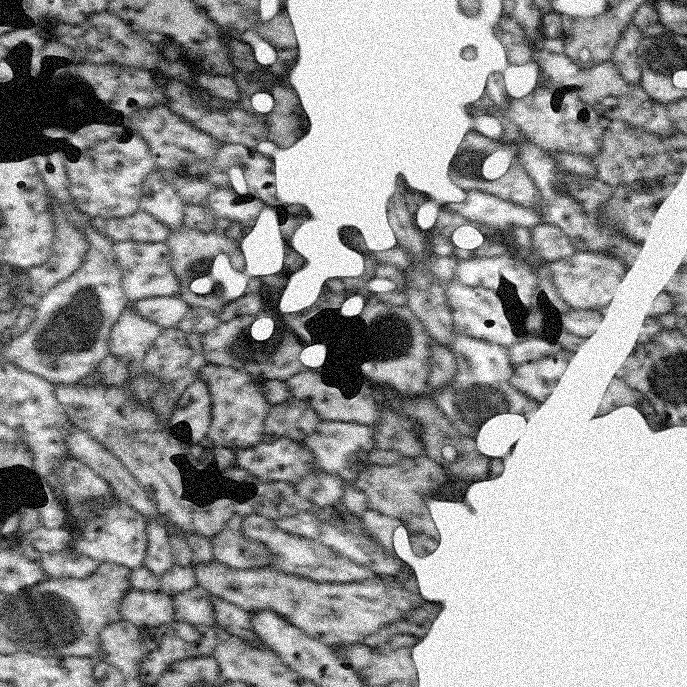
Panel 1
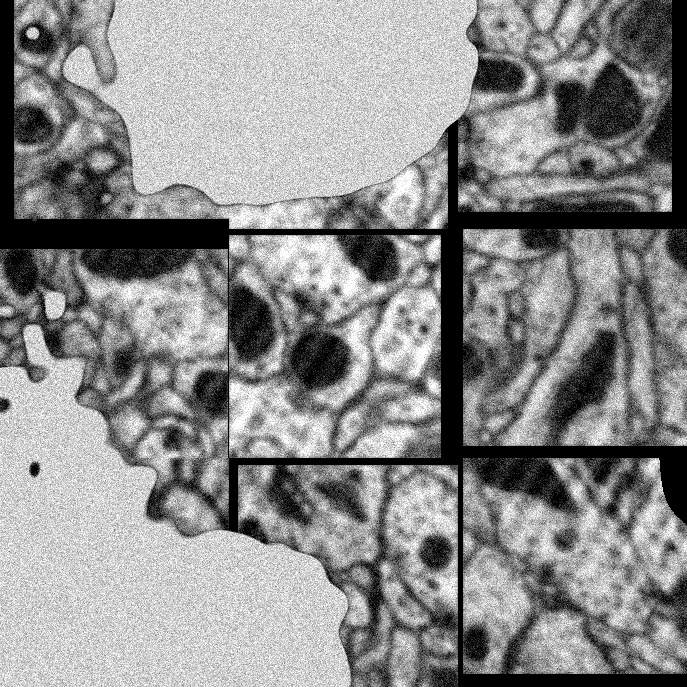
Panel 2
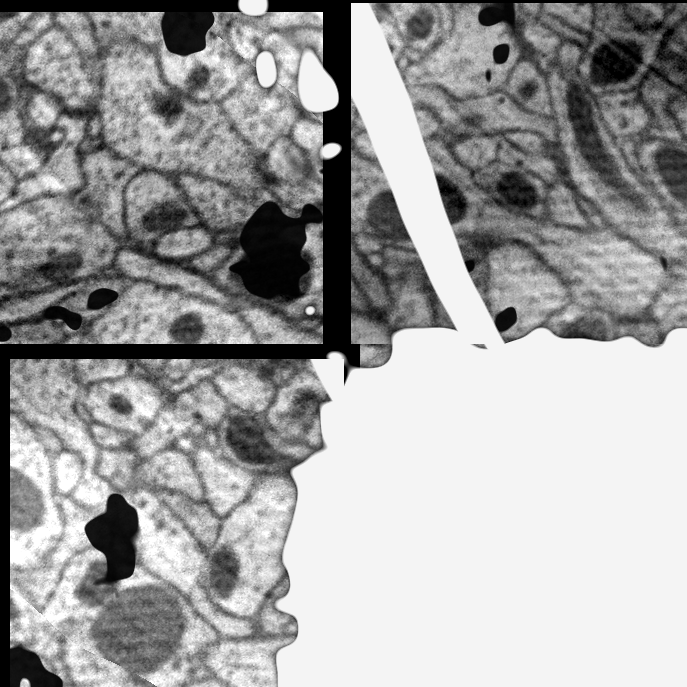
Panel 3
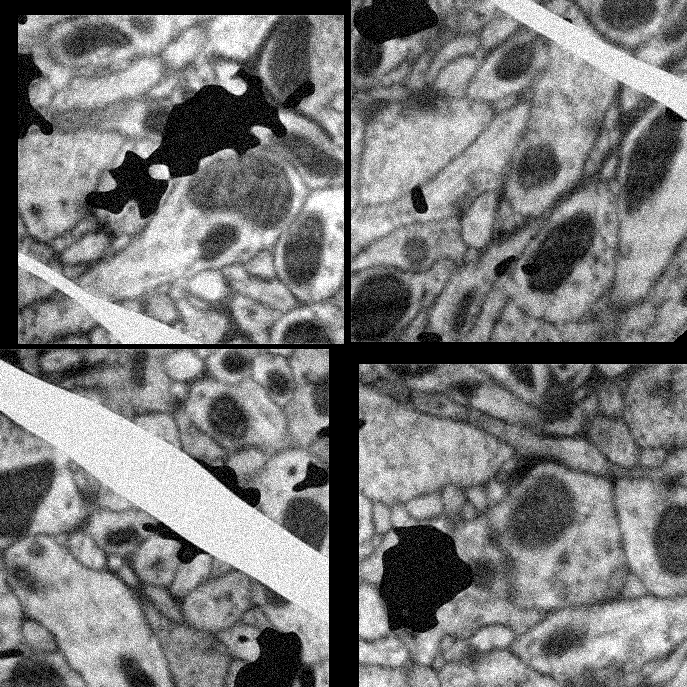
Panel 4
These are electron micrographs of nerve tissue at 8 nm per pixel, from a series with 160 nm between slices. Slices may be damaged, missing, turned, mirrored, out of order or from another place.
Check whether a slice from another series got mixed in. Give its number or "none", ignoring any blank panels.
1

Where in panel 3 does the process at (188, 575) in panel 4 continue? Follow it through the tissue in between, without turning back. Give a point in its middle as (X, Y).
(477, 150)

